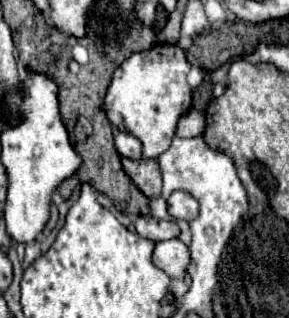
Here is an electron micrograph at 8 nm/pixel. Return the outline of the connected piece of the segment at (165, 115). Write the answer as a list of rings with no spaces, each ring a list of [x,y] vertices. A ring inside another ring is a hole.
[[[156,44],[150,50],[136,52],[120,68],[116,68],[108,94],[104,98],[104,110],[108,120],[132,132],[142,142],[142,158],[158,158],[170,148],[176,132],[176,124],[184,112],[190,110],[192,88],[186,82],[190,64],[186,54],[176,44]]]

